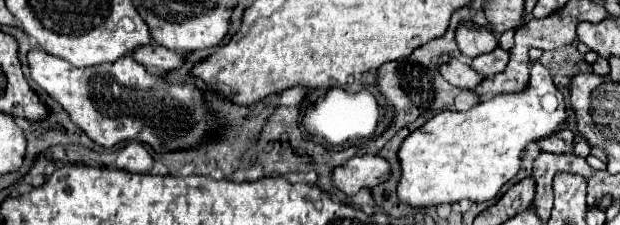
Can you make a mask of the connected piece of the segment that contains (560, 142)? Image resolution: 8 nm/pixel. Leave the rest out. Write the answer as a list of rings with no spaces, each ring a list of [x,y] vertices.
[[[561,127],[555,133],[551,133],[549,137],[543,137],[539,141],[535,141],[535,145],[541,151],[549,151],[549,153],[571,153],[573,133],[569,129],[565,129],[565,127]]]

